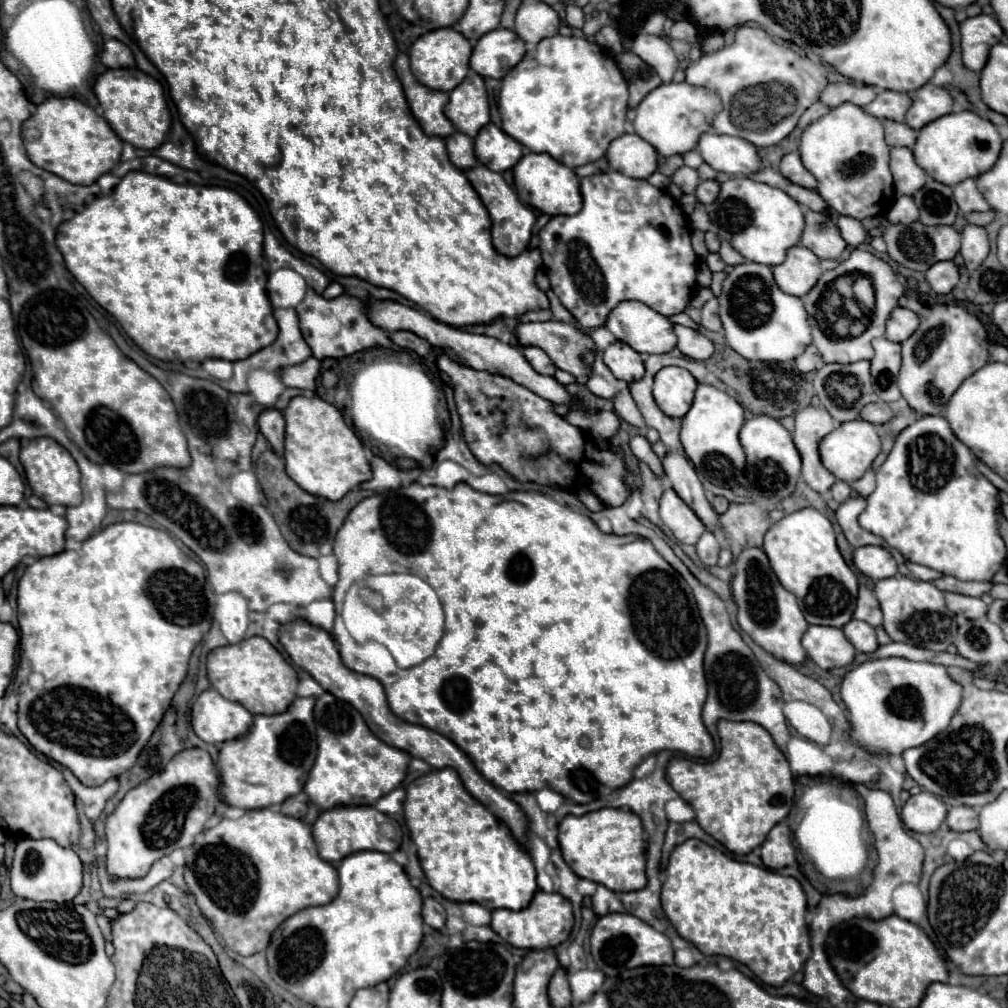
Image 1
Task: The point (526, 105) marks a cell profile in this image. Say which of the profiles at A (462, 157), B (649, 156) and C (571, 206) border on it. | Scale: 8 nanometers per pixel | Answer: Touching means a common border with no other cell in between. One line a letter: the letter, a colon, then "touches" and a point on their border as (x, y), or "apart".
A: apart
B: touches (611, 141)
C: touches (551, 157)

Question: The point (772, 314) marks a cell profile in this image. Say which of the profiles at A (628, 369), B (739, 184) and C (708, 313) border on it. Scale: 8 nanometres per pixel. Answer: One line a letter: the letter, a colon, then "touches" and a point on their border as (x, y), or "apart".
A: apart
B: touches (759, 263)
C: touches (718, 314)

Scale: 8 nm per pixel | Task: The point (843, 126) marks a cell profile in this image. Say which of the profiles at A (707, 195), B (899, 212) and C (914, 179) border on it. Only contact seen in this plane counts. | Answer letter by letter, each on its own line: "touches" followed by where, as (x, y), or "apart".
A: apart
B: touches (891, 206)
C: touches (891, 172)

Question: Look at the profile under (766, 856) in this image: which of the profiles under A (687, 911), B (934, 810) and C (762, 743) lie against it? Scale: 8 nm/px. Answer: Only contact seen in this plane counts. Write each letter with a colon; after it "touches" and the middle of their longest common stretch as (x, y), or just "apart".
A: touches (769, 868)
B: apart
C: touches (769, 832)

